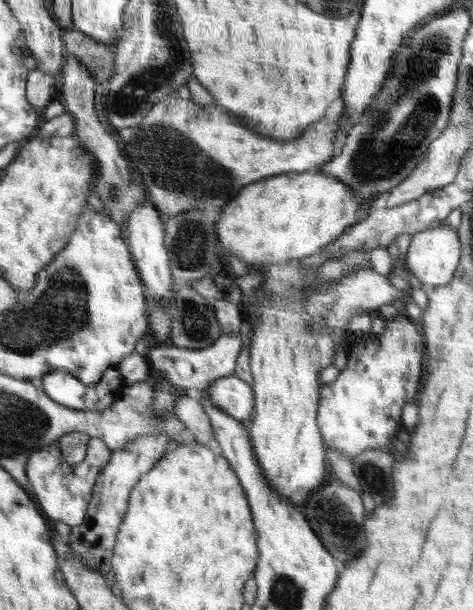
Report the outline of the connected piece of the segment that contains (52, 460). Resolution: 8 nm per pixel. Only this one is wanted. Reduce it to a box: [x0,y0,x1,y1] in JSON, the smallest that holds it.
[27,438,112,527]

